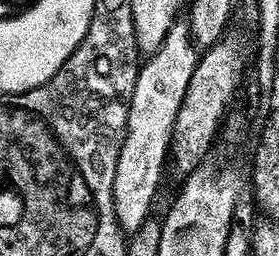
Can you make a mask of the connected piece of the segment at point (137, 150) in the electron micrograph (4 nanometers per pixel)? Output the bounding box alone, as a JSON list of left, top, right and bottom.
[111,21,200,236]

